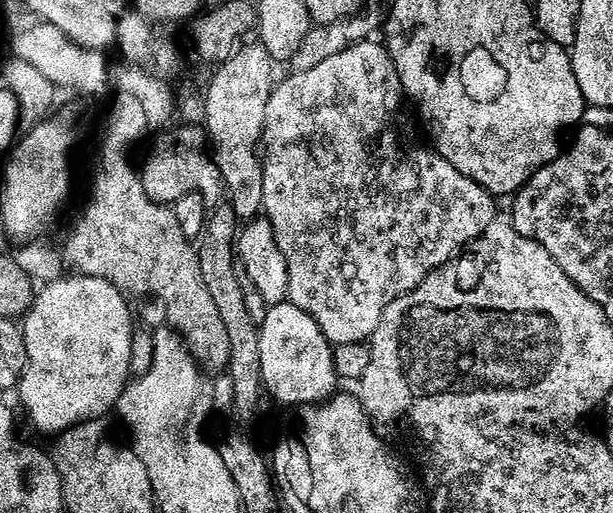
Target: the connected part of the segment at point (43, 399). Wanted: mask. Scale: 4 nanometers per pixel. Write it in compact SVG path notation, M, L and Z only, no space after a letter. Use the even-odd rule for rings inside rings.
M81 272L64 273L59 278L55 278L55 280L44 282L36 290L36 293L34 294L34 298L32 300L32 303L29 306L29 308L27 309L27 311L25 311L22 321L21 321L21 328L22 328L22 332L23 332L25 349L26 349L26 363L24 364L24 368L22 369L22 371L19 375L19 378L18 378L17 392L19 391L19 397L27 411L27 415L37 430L39 430L43 433L51 433L50 435L58 435L62 431L65 431L67 428L74 427L75 424L82 423L85 420L104 418L107 415L107 412L109 412L112 408L113 408L113 410L116 408L116 405L121 400L122 389L125 388L125 385L128 382L130 375L131 375L131 372L129 370L129 367L130 367L129 349L131 347L132 333L135 328L134 322L131 323L131 313L132 313L132 317L133 317L133 311L132 311L132 309L130 311L125 299L126 299L126 296L124 295L124 292L118 290L117 287L111 285L111 283L109 281L107 281L105 278L99 278L95 275L84 275Z

